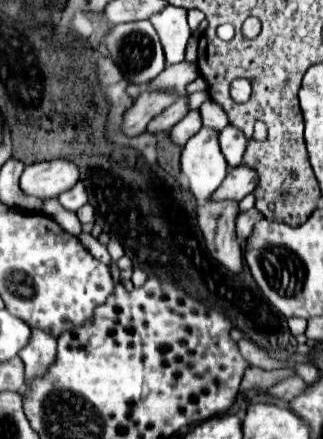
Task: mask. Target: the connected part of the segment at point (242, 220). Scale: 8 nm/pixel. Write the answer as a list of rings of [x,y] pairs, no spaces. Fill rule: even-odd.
[[[254,208],[248,210],[248,212],[240,212],[240,214],[236,216],[236,236],[238,236],[240,242],[246,242],[248,234],[252,232],[254,222],[258,222],[260,218],[262,218],[262,214],[256,212]]]

